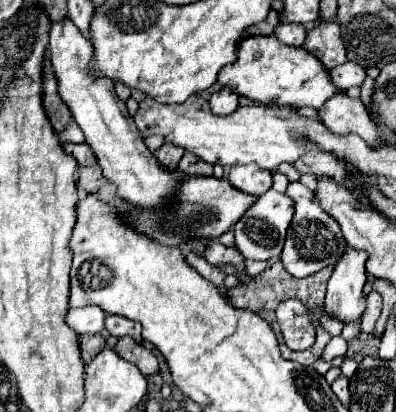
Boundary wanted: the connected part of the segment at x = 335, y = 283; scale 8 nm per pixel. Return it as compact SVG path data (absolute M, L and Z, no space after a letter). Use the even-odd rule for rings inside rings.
M347 247L329 279L325 311L335 315L343 323L357 321L363 315L365 309L363 285L367 281L365 261L367 261L365 251Z

